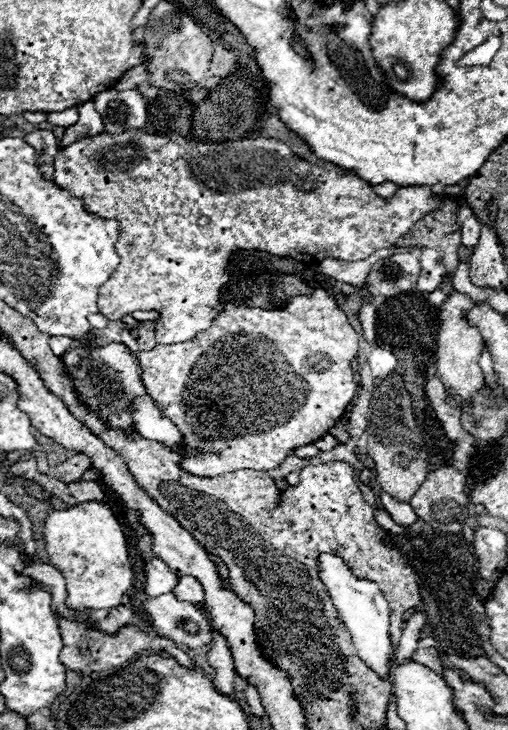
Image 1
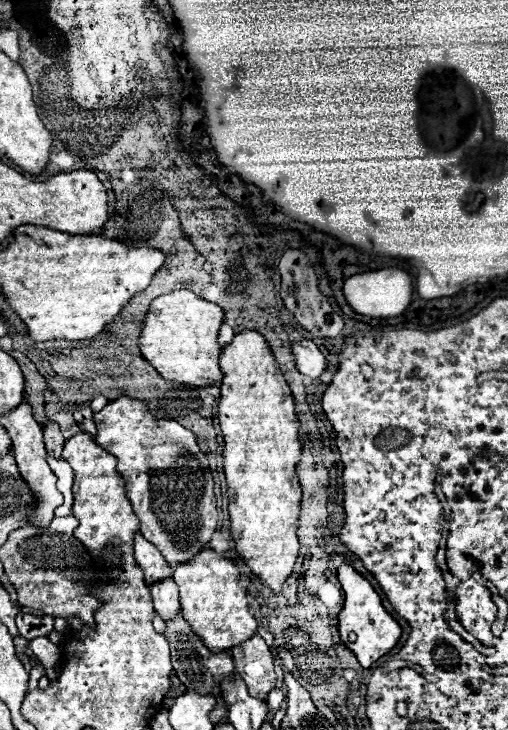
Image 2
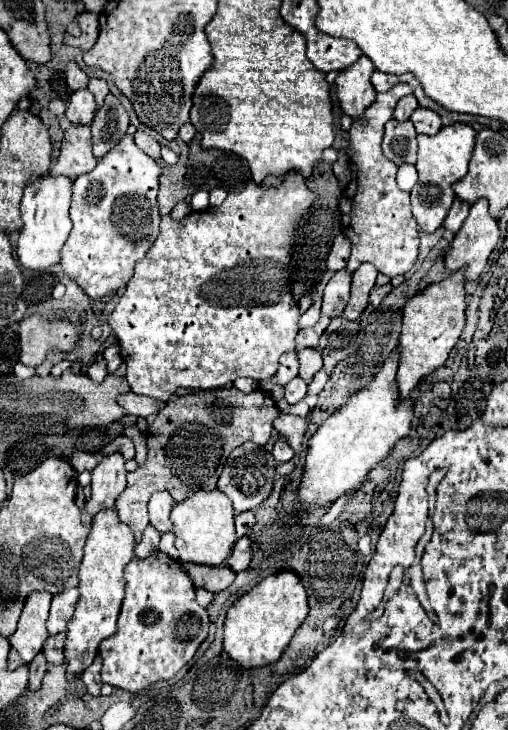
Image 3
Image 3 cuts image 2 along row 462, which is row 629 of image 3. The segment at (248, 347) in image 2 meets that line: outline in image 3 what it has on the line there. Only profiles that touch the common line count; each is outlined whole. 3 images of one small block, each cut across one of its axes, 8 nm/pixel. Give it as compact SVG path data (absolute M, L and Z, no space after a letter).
M290 570L272 574L230 606L224 622L224 652L242 668L274 664L290 644L306 614L308 596L300 578Z

